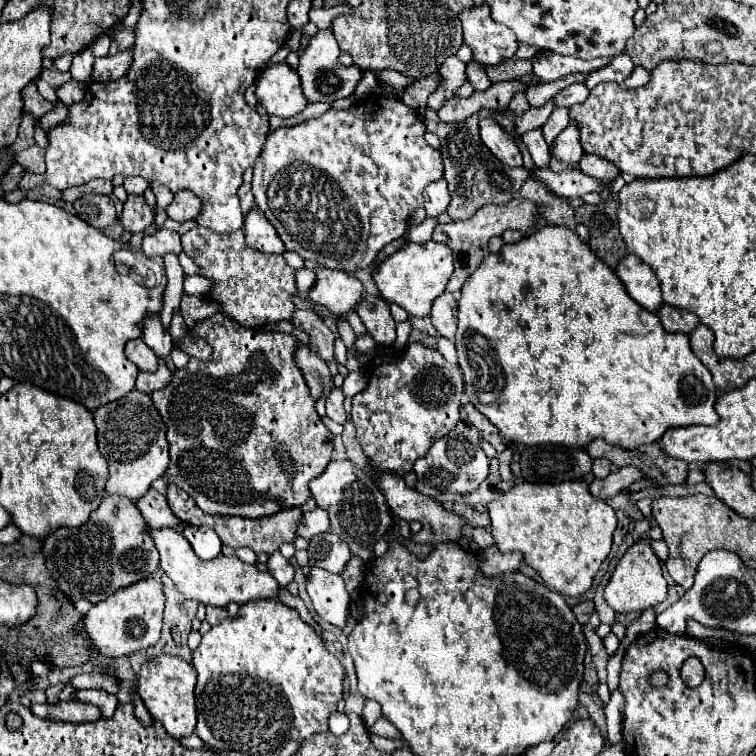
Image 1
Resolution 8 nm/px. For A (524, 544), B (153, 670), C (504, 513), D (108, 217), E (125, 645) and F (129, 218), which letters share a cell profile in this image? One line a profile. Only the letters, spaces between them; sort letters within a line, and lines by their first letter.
A C
B
D
E
F

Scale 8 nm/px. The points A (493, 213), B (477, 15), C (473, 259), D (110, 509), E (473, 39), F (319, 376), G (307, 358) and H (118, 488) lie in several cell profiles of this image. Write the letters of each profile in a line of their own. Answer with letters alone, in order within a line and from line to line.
A C
B E
D
F G
H

